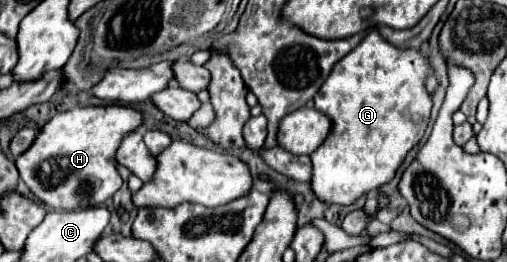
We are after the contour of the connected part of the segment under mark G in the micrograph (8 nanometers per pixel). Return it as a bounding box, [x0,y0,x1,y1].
[311,27,433,205]

